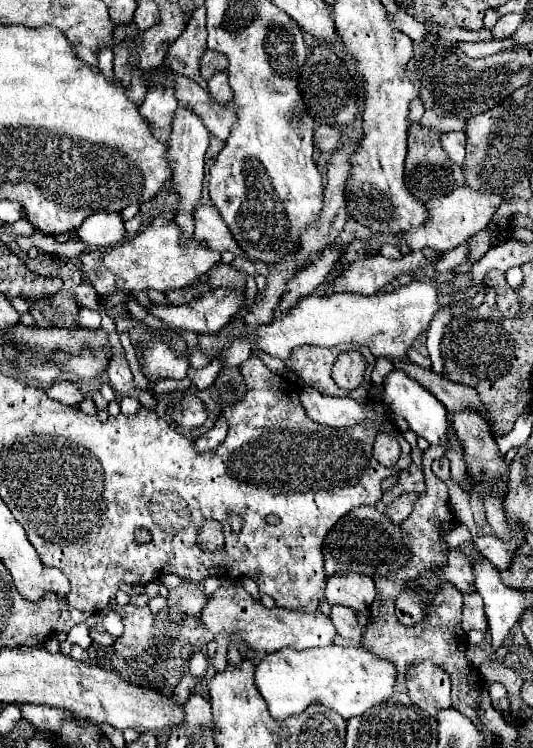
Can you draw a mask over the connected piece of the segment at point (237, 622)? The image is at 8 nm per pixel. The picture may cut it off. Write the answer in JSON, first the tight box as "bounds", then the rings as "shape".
{"bounds":[200,580,336,652],"shape":[[[226,580],[208,600],[206,608],[200,614],[202,626],[212,632],[220,634],[226,632],[228,636],[238,634],[242,642],[254,652],[276,652],[280,648],[296,648],[296,650],[306,650],[306,648],[318,648],[318,646],[328,646],[334,642],[336,628],[328,616],[322,612],[308,614],[308,612],[296,612],[288,608],[266,608],[260,602],[256,602],[238,580]]]}

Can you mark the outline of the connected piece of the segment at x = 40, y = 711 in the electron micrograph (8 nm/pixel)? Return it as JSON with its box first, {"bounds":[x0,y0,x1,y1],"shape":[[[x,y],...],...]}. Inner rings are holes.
{"bounds":[20,704,74,732],"shape":[[[22,704],[20,710],[22,710],[22,718],[28,720],[30,724],[34,724],[36,730],[48,730],[48,732],[58,732],[64,718],[74,718],[66,710],[60,710],[60,708],[54,710],[54,708],[48,708],[48,706]]]}

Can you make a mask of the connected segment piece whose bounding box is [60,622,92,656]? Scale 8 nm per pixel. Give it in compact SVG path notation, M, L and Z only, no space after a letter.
M86 622L76 624L76 626L70 630L70 634L68 634L66 642L62 642L62 644L60 644L60 652L64 652L64 656L68 656L68 654L70 654L70 646L72 646L72 644L82 646L84 650L88 650L88 648L90 648L92 640L90 640L90 634L88 634L88 626L86 626Z

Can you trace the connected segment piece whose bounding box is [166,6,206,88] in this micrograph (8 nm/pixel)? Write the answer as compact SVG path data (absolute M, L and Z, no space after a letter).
M200 6L192 14L180 38L168 48L166 64L174 72L184 74L190 80L198 82L202 88L206 88L206 82L200 76L200 56L204 56L204 48L206 48L206 8Z

